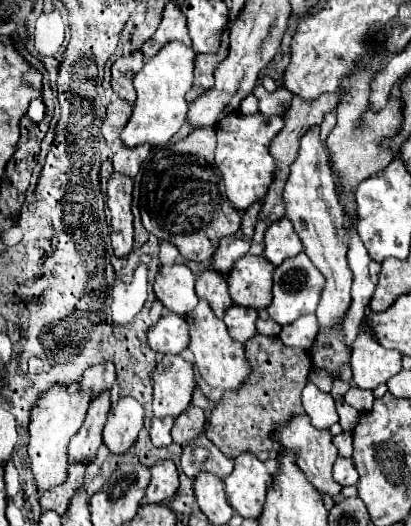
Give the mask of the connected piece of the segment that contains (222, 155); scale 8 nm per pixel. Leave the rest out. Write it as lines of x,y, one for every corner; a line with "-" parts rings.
230,113
216,125
216,165
222,171
226,195
234,209
240,213
248,209
254,201
262,201
270,181
274,179
274,159
270,157
270,141
278,129
282,129
284,121
278,115
242,115

